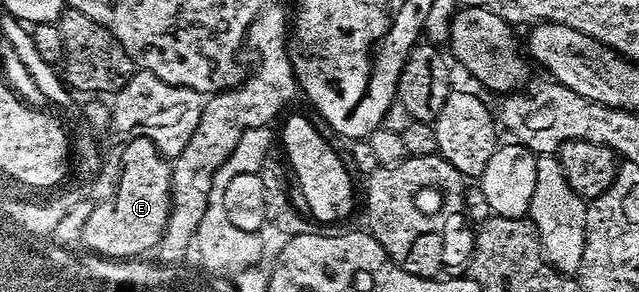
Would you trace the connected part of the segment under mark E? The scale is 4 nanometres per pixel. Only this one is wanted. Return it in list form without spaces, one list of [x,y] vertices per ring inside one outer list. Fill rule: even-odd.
[[[133,138],[126,148],[120,149],[121,177],[118,194],[112,205],[96,205],[86,225],[81,240],[90,253],[114,258],[137,258],[161,243],[161,233],[167,226],[171,197],[169,174],[171,164],[150,140]]]

